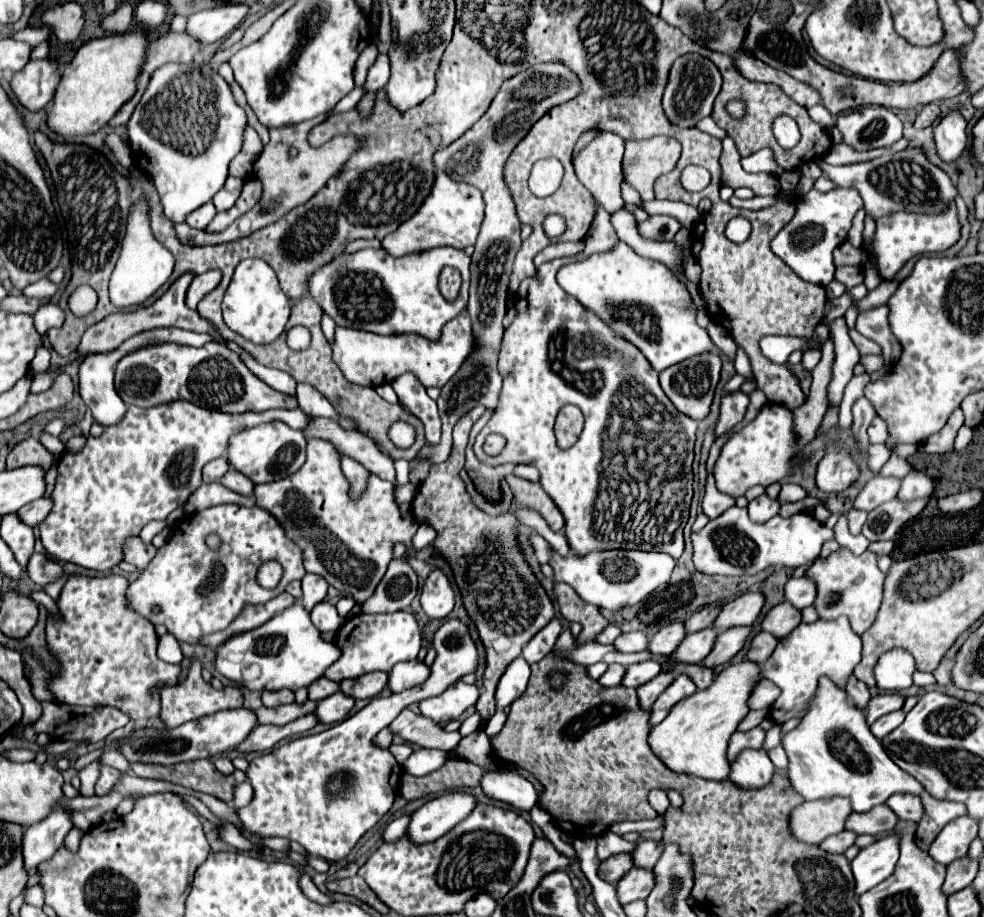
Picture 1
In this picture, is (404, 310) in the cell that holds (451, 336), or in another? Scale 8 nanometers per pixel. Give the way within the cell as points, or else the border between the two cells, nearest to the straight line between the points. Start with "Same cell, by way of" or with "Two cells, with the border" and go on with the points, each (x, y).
Two cells, with the border (337, 326), (369, 331), (370, 333), (380, 335), (418, 334), (430, 341), (438, 341), (445, 324), (467, 310)

